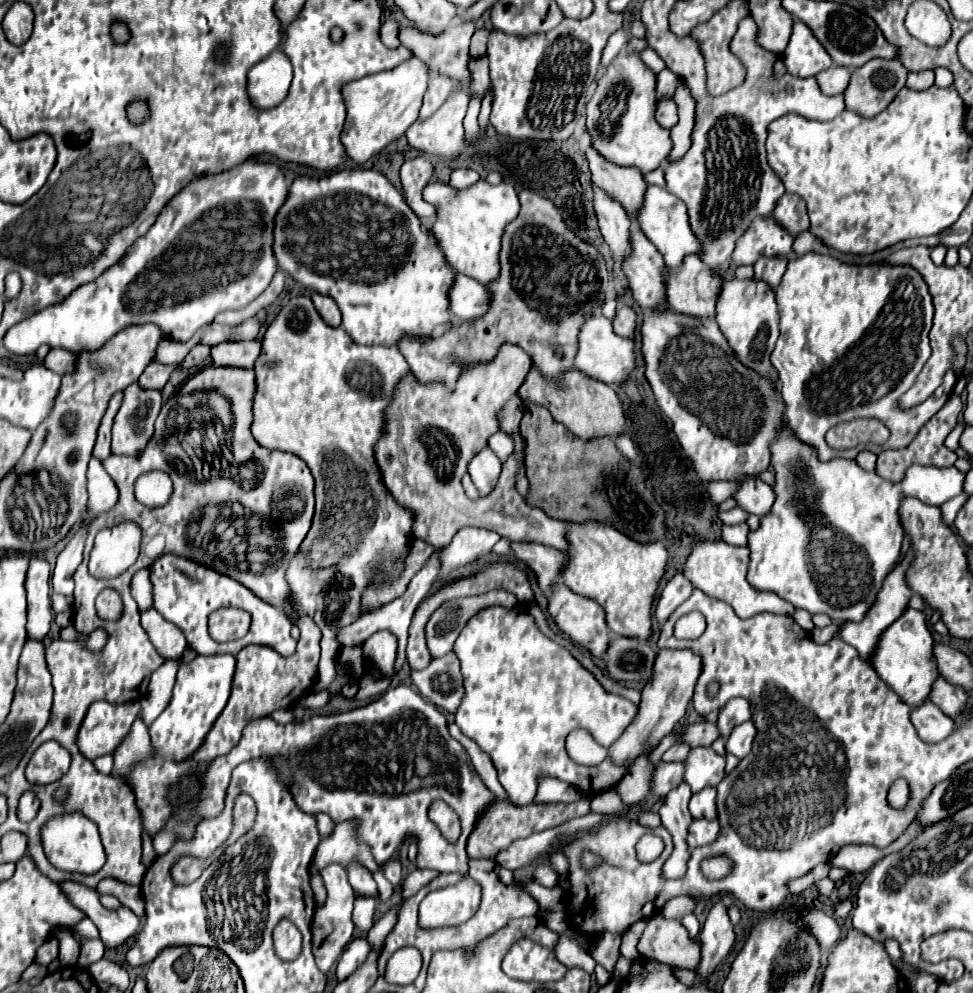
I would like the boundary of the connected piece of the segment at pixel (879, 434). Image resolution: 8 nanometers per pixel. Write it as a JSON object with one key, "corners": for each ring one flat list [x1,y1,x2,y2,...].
{"corners":[[864,418,864,420,852,420,838,424,836,428,832,428,826,434,826,442,830,448,834,450,844,450,844,448,854,448,858,444,866,444,866,442,874,442,874,444,884,444,884,440,888,440,890,432,884,424,880,424,878,420,872,418]]}

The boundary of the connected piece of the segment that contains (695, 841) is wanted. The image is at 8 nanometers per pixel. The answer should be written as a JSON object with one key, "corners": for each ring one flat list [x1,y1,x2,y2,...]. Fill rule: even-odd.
{"corners":[[694,820,688,834,688,846,700,848,700,846,712,844,718,838,718,832,720,832,718,820]]}

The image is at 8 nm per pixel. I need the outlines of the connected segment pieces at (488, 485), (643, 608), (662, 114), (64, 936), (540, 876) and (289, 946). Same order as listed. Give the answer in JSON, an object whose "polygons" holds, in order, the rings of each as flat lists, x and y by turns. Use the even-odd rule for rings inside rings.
{"polygons":[[[484,448,478,456,472,458,472,462,468,464,468,474,476,484,480,496,488,496,494,490,500,470,502,470,502,464,490,448]],[[596,522,572,524,568,540,572,540,574,546,568,550,570,562,562,572,562,582,572,592,596,600,606,610,606,622,614,634,648,640,652,636,654,594,668,564,664,542,640,544,610,524]],[[660,100,656,106,656,120,664,126,664,128,672,128,678,120,678,112,676,112,676,104,672,100]],[[59,929,53,933,53,936,59,939,59,956,61,967,76,965,78,954,80,954,80,944,74,940,72,932,69,929]],[[546,864,536,866,534,876,536,876,536,880,538,880,540,884,546,884,546,887,552,888,558,886,558,874,556,874,550,866,546,866]],[[280,920,280,924,274,928,276,954,282,960,294,960,300,954,300,944,302,944,302,936,298,928,292,922]]]}

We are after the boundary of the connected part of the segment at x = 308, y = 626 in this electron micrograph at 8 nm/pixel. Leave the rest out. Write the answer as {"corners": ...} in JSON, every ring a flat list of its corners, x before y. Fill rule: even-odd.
{"corners":[[300,614,300,632,302,634,300,634,300,642,297,643,296,654,290,657,284,658,274,649,264,645,248,645,236,656,238,666,236,666,236,676,234,676,229,700,222,710,220,718,208,732,206,740,202,742,202,746,194,752,196,762,212,760,212,758,228,754,238,744,246,724,250,724,256,718,268,716,278,708,294,706,302,696,306,696,310,692,310,688,316,680,316,674,318,674,322,634,320,628,306,614],[256,706,262,708,260,714,254,714,254,712,258,712]]}

